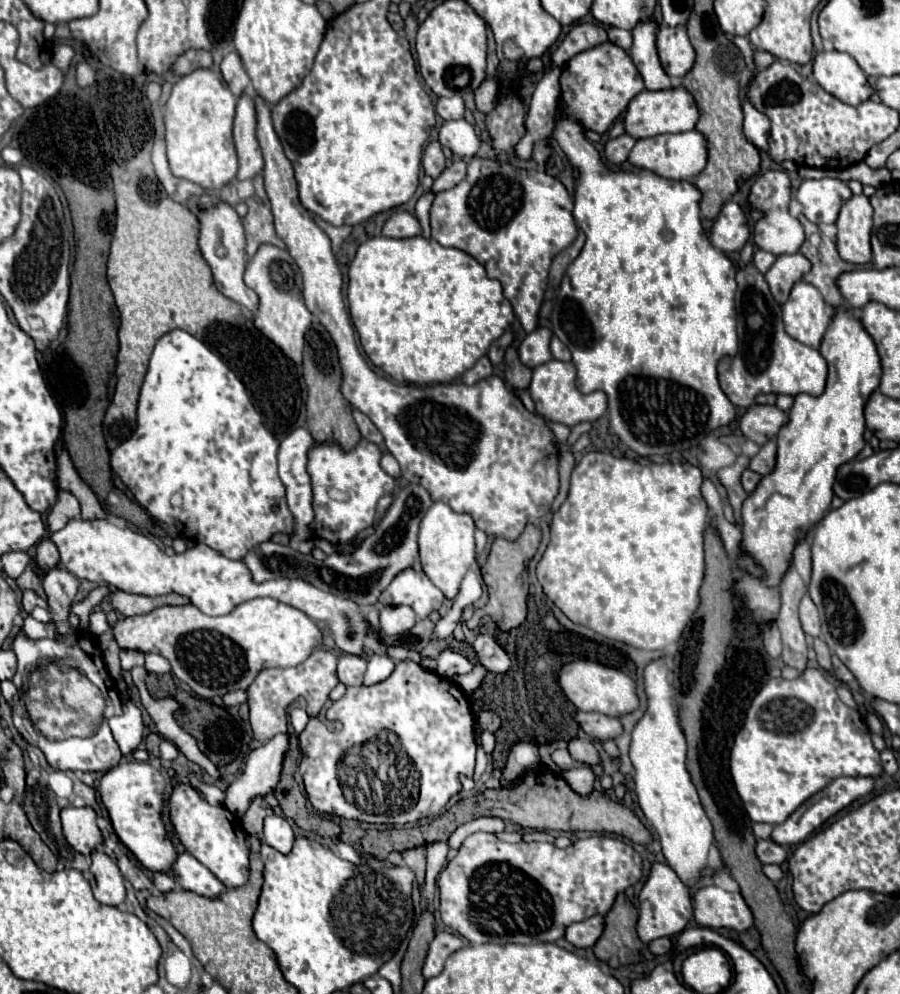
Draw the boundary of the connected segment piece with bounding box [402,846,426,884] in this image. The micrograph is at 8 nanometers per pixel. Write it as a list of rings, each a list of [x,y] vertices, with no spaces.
[[[424,846],[422,848],[410,848],[410,850],[402,852],[402,856],[404,856],[404,862],[408,868],[420,870],[416,880],[418,880],[418,884],[422,884],[424,882],[424,870],[426,870],[426,848]]]

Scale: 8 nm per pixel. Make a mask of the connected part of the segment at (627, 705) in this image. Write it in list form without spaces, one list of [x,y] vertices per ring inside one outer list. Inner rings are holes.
[[[578,660],[578,662],[562,666],[560,686],[564,694],[568,696],[568,700],[582,712],[600,712],[606,716],[620,718],[624,714],[632,714],[640,704],[636,694],[636,682],[630,676],[626,676],[624,672],[616,668],[608,668],[596,662]]]

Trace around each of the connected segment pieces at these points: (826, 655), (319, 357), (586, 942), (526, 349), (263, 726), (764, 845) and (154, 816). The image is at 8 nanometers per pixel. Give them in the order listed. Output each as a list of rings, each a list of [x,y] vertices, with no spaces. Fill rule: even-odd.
[[[816,638],[816,640],[814,640],[814,650],[816,650],[816,654],[818,654],[818,664],[820,664],[820,668],[822,668],[822,670],[826,670],[826,672],[832,672],[830,650],[828,650],[828,646],[826,646],[820,638]]]
[[[314,318],[304,346],[304,380],[308,384],[308,402],[306,402],[306,414],[308,414],[308,430],[314,436],[316,442],[338,442],[342,448],[350,450],[358,444],[360,432],[352,418],[352,406],[340,392],[342,382],[342,370],[336,356],[334,342],[326,328]]]
[[[598,914],[592,916],[590,920],[570,924],[570,928],[566,928],[566,940],[578,948],[590,948],[596,944],[602,932],[604,932],[604,916]]]
[[[536,328],[534,332],[530,332],[522,340],[522,344],[518,348],[520,360],[530,368],[550,360],[552,358],[552,354],[550,354],[550,338],[552,338],[552,332],[548,328]]]
[[[314,650],[308,656],[308,660],[304,660],[302,664],[298,664],[294,668],[266,668],[266,670],[258,672],[258,676],[254,678],[250,688],[246,688],[248,706],[250,706],[250,724],[252,724],[254,738],[264,744],[270,738],[274,738],[276,734],[286,732],[286,728],[288,728],[288,712],[286,712],[286,708],[298,696],[308,700],[308,714],[310,716],[318,716],[320,708],[328,700],[330,690],[338,684],[336,662],[338,662],[338,658],[332,652]]]
[[[758,840],[756,844],[756,856],[762,864],[782,864],[788,858],[786,848],[772,840]]]
[[[128,760],[126,764],[118,764],[116,768],[108,770],[100,780],[100,796],[104,806],[108,808],[114,832],[118,834],[120,842],[150,872],[170,874],[170,868],[178,854],[162,822],[164,788],[166,788],[166,780],[162,778],[162,774],[152,764],[138,760]]]

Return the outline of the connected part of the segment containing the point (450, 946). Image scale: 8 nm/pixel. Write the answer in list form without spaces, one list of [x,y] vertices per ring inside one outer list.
[[[440,930],[436,934],[436,938],[432,940],[430,944],[430,950],[428,950],[428,956],[426,956],[426,964],[424,964],[424,978],[432,978],[432,976],[438,976],[446,964],[446,958],[450,954],[454,954],[456,950],[460,950],[464,946],[464,940],[458,936],[458,934],[452,934],[452,932],[444,932]]]

